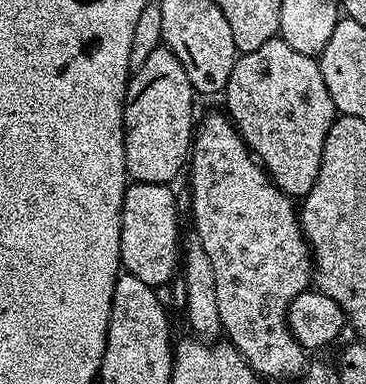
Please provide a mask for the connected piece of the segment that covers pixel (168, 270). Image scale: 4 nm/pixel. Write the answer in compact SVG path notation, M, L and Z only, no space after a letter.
M131 183L124 194L122 203L122 225L120 226L121 267L131 272L140 282L155 290L161 284L169 285L175 279L180 268L180 232L178 236L178 200L174 197L175 189L168 184Z

